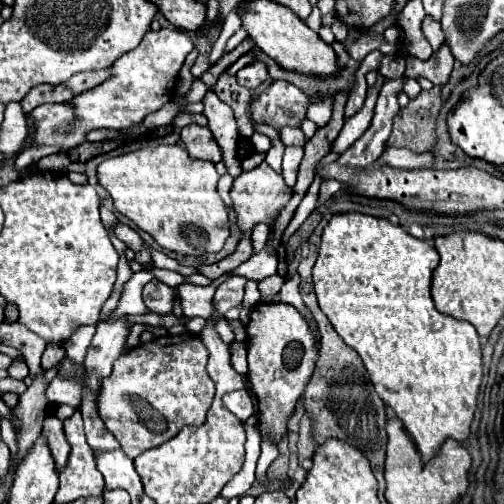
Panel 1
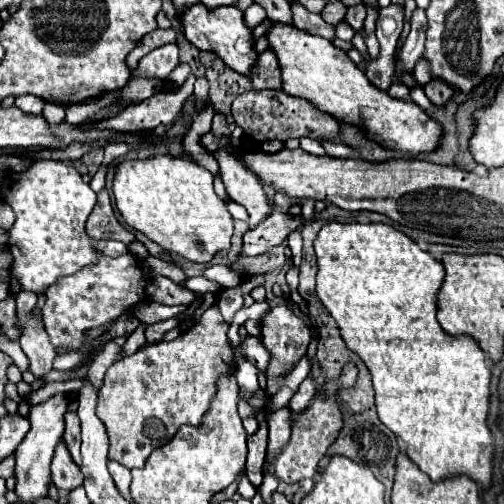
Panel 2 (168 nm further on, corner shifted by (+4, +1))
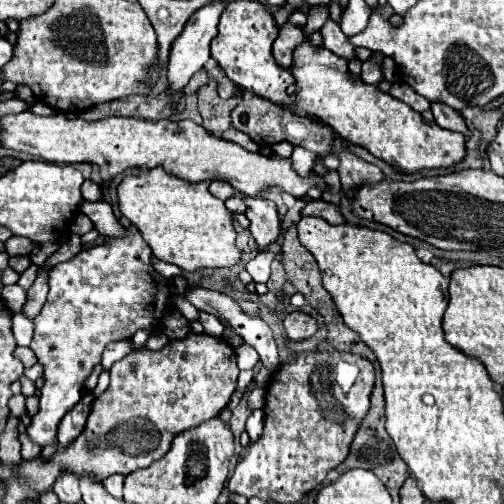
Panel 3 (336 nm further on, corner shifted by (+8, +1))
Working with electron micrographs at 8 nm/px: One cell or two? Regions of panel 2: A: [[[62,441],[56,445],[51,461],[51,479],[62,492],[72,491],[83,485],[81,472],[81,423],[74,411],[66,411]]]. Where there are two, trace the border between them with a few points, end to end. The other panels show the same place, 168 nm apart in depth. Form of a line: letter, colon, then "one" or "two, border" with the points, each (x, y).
A: two, border (62, 440), (71, 459), (80, 467)

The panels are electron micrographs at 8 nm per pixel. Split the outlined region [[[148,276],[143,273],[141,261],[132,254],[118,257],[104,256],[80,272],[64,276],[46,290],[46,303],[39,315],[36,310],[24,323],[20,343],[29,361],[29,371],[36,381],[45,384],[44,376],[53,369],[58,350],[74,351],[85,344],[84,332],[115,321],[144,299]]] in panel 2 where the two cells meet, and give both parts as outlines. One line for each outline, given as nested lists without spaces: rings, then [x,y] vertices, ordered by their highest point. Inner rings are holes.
[[[129,253],[116,258],[104,256],[80,272],[57,280],[46,290],[46,303],[40,314],[52,346],[67,351],[80,348],[86,342],[86,330],[115,321],[143,301],[147,281],[141,261]]]
[[[36,310],[29,314],[24,323],[22,337],[17,341],[29,361],[29,371],[36,376],[36,381],[45,384],[44,376],[53,369],[58,350],[52,346],[45,325]]]

